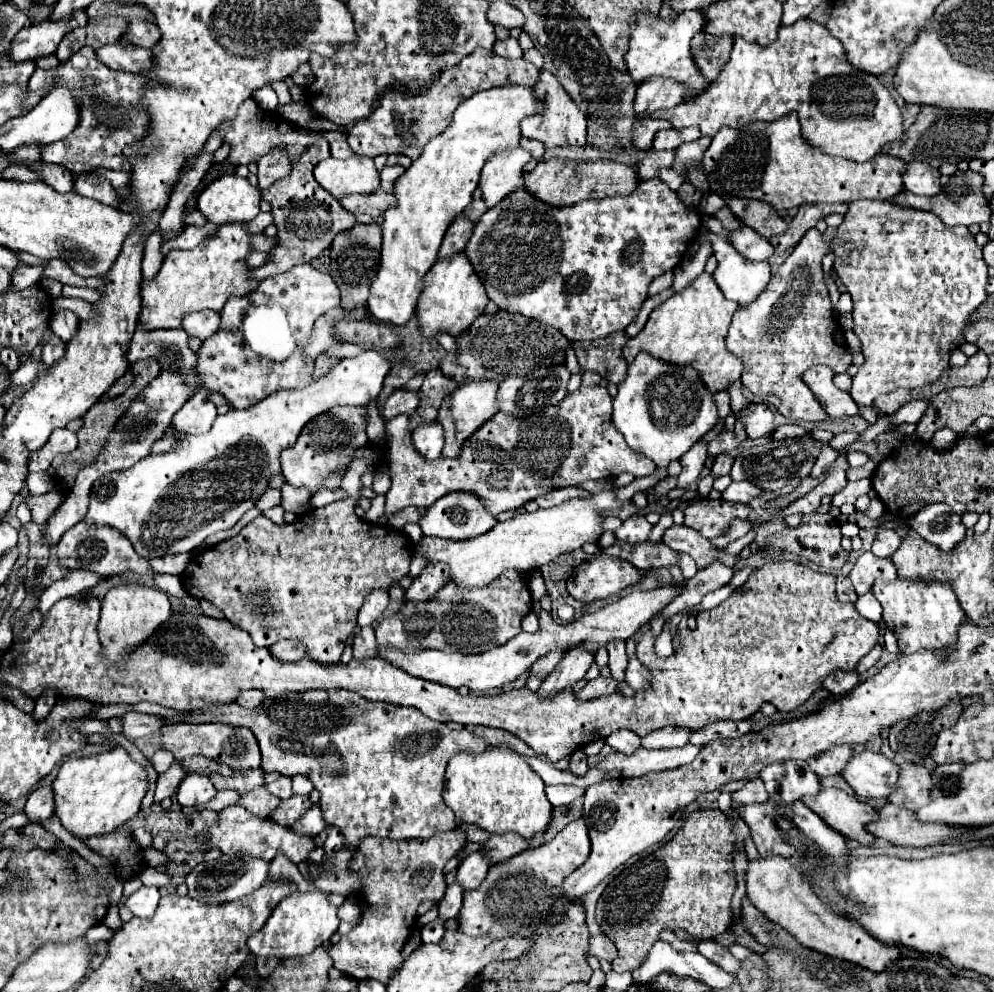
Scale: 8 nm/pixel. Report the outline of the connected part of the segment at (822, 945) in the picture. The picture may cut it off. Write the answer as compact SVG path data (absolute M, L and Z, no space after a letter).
M759 855L757 859L749 861L745 881L751 903L757 909L761 909L769 919L777 921L783 929L793 933L797 941L801 941L809 949L815 949L829 957L839 957L857 963L873 973L885 971L885 965L901 957L897 947L887 947L879 943L859 923L847 917L837 917L833 911L829 911L813 893L811 885L805 881L801 871L797 871L797 867L793 867L793 863L789 863L789 859L781 855L767 855L765 859L761 859Z

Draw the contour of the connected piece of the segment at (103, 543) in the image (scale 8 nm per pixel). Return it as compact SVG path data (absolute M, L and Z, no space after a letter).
M79 521L75 527L71 527L61 541L57 543L57 557L63 567L73 567L73 569L87 569L97 575L113 575L113 573L125 573L125 571L135 571L135 573L145 573L149 571L147 559L139 557L129 539L121 535L117 529L103 527L103 525L93 525L87 521Z

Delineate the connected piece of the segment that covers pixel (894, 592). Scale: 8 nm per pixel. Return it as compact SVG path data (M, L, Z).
M897 577L895 581L887 583L877 579L877 583L873 583L873 595L883 605L883 621L889 629L893 629L903 653L915 653L929 647L941 649L951 645L957 637L957 627L967 619L949 581L911 581Z

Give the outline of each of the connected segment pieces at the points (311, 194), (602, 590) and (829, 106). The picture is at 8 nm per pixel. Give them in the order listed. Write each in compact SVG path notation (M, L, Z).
M319 137L293 161L293 169L287 177L275 181L269 189L261 191L261 197L271 203L271 213L273 213L273 223L277 225L279 243L271 251L271 263L253 269L251 277L263 281L267 277L289 271L293 265L309 263L311 259L315 259L317 255L321 255L331 247L337 233L349 231L357 225L357 219L345 209L341 209L337 199L325 195L325 191L321 191L321 185L313 177L313 167L327 157L329 157L329 143L325 137Z
M601 553L573 569L573 575L567 579L567 591L577 601L591 603L615 595L639 579L639 571L629 561Z
M799 19L793 25L781 25L779 35L771 45L749 43L741 37L735 37L735 45L731 57L719 77L705 89L703 95L697 95L689 103L681 103L669 111L657 111L651 117L669 119L673 127L697 125L703 135L713 137L721 127L741 127L749 121L775 121L791 111L799 113L801 131L811 145L821 147L829 155L853 159L853 161L869 161L881 149L893 141L905 139L903 115L889 95L887 87L873 75L859 71L845 59L845 49L839 39L829 35L827 27L813 19Z

